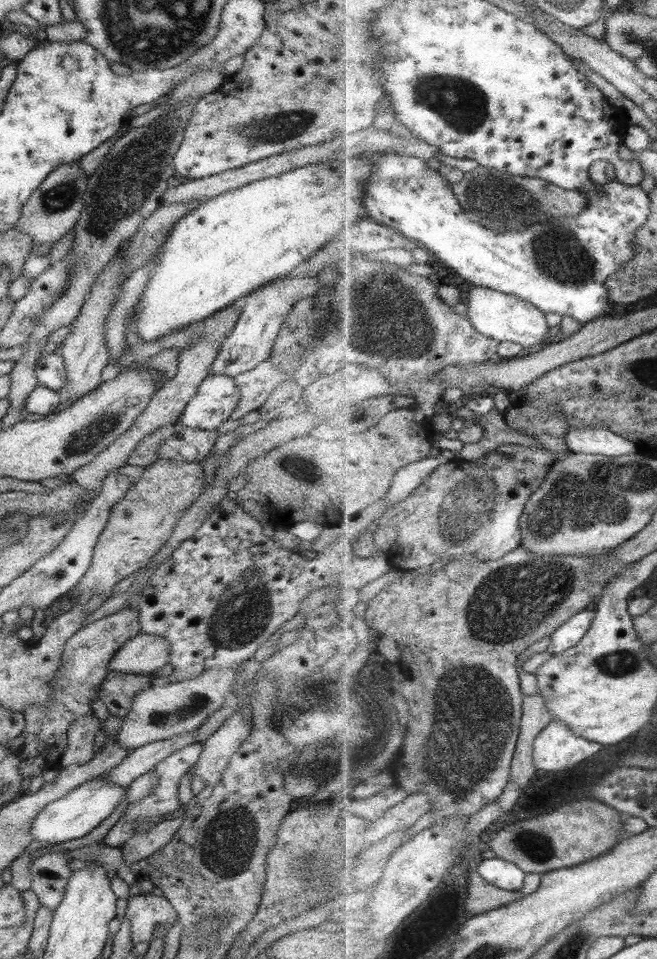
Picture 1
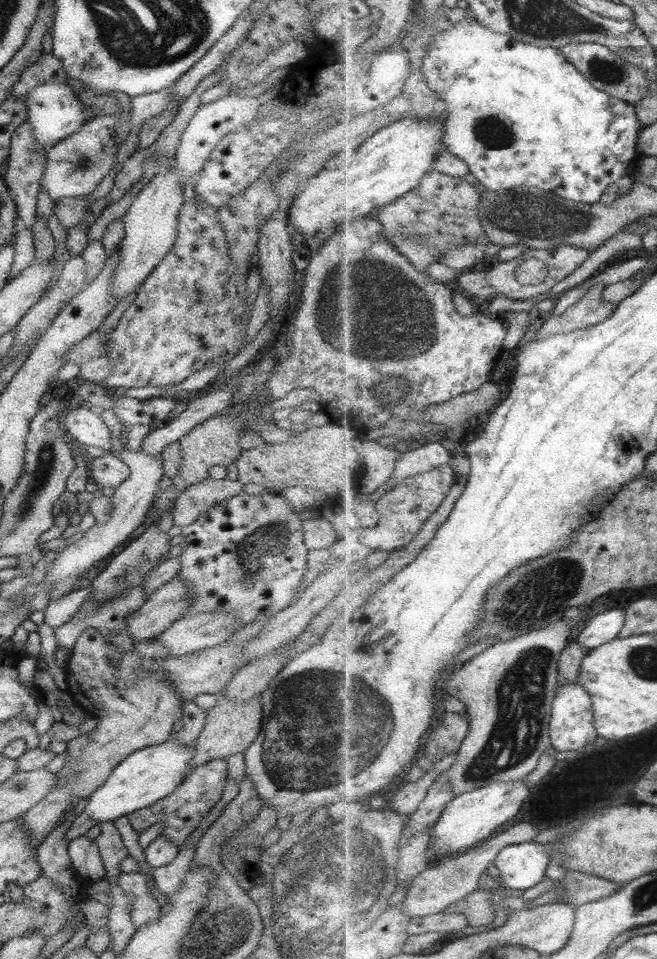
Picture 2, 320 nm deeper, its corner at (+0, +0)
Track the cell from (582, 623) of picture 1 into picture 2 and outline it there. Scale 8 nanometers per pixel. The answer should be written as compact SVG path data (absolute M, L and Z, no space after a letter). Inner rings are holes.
M609 609L591 617L573 640L591 650L600 648L620 637L626 625L626 609Z

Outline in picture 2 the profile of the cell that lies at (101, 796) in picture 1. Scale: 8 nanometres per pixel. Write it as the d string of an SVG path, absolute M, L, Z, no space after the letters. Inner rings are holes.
M172 736L161 744L151 745L126 756L111 770L105 783L93 791L87 804L82 808L83 814L96 820L96 824L111 821L119 816L126 816L130 812L147 808L161 800L165 795L175 791L175 788L190 772L189 763L194 757L195 749L192 745L182 745Z

